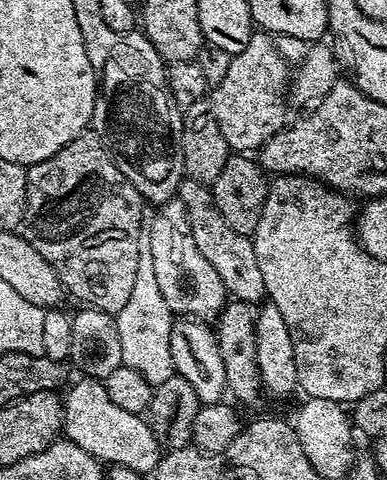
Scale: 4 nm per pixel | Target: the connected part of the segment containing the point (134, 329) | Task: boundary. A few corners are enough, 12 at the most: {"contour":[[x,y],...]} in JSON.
{"contour":[[147,241],[114,318],[125,367],[153,385],[174,374],[174,316]]}

